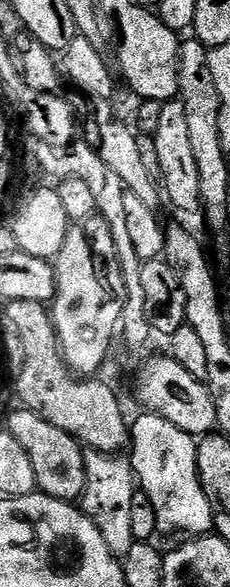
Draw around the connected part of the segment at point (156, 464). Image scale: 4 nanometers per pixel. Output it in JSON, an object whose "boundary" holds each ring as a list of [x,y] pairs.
{"boundary":[[[141,413],[141,416],[131,423],[131,462],[136,482],[147,497],[151,497],[151,505],[155,509],[158,532],[163,536],[173,535],[176,531],[182,531],[185,537],[207,535],[214,530],[213,510],[211,501],[207,501],[207,493],[203,493],[203,485],[199,477],[199,465],[197,464],[198,440],[194,436],[183,433],[171,421],[152,413]]]}

